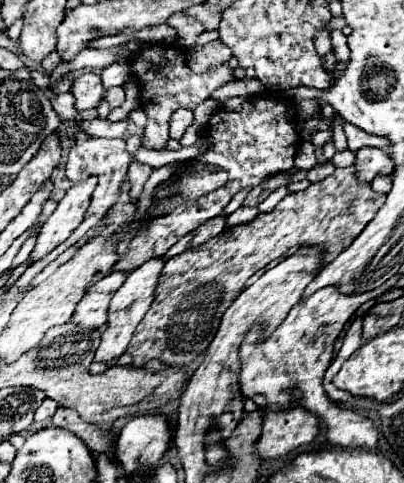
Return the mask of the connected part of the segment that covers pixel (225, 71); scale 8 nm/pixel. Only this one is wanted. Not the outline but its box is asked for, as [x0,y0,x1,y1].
[132,45,234,151]

